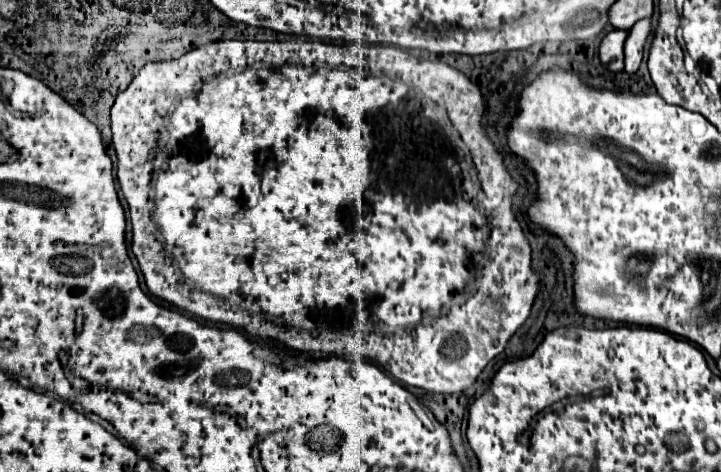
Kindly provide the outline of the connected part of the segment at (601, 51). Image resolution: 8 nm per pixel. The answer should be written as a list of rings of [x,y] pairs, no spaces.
[[[612,30],[608,32],[598,48],[598,56],[602,66],[606,66],[610,72],[622,72],[624,70],[624,30]]]

